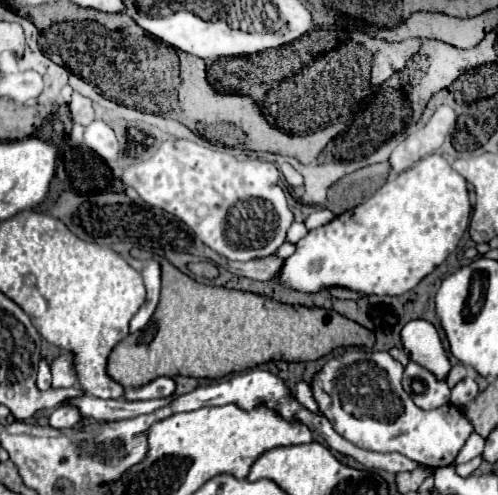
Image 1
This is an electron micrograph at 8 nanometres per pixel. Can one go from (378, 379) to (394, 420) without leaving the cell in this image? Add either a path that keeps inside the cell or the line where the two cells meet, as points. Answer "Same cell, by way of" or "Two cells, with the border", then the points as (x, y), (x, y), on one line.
Same cell, by way of (387, 392)

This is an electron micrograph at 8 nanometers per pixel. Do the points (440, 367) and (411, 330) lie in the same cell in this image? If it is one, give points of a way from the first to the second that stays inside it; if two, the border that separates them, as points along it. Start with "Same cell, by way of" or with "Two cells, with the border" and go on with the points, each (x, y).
Same cell, by way of (425, 348)

